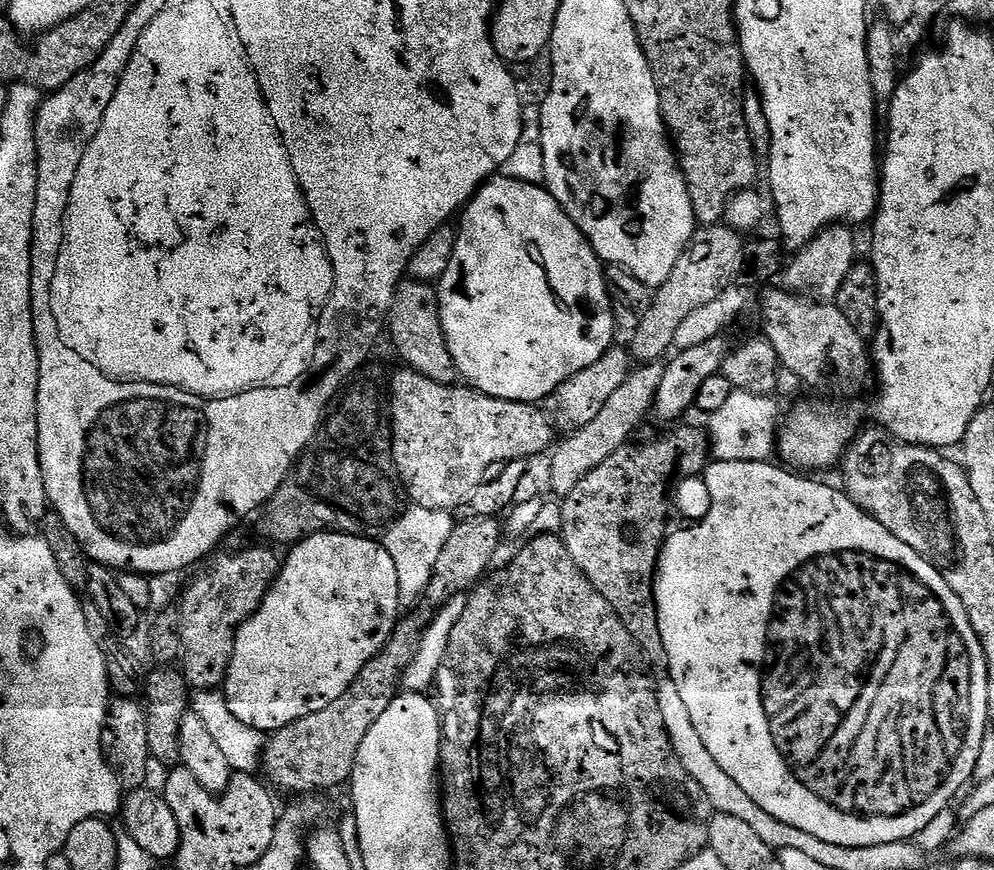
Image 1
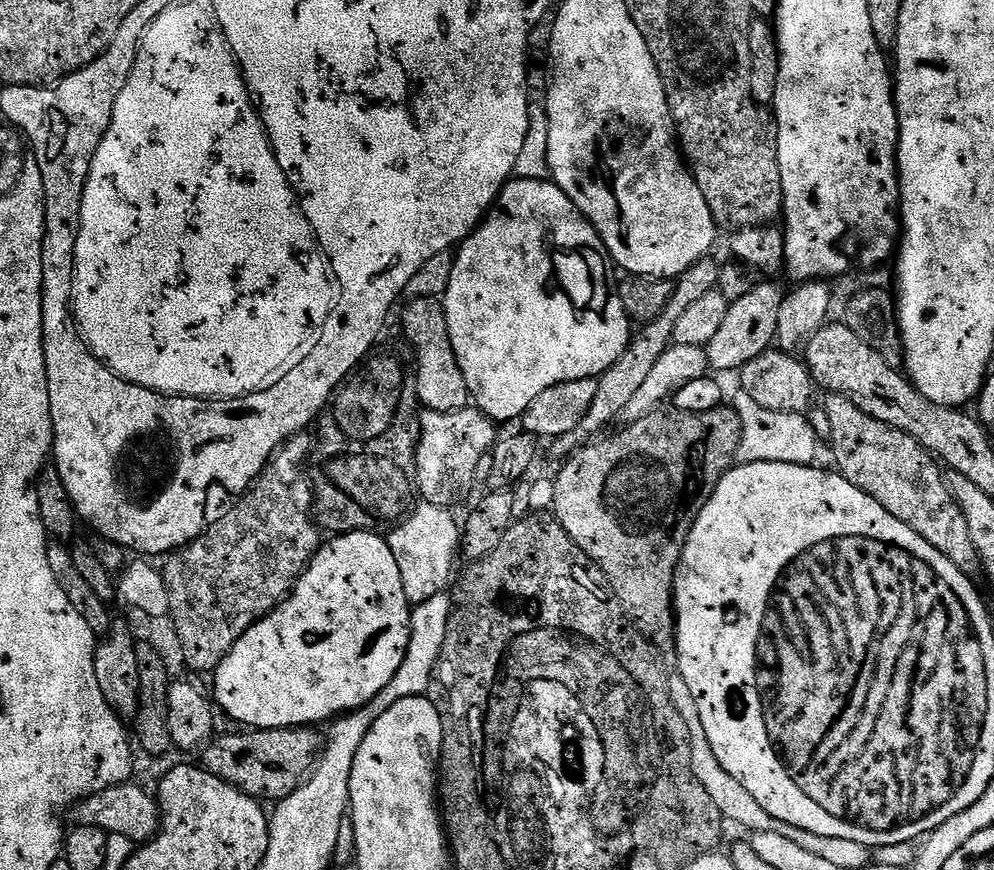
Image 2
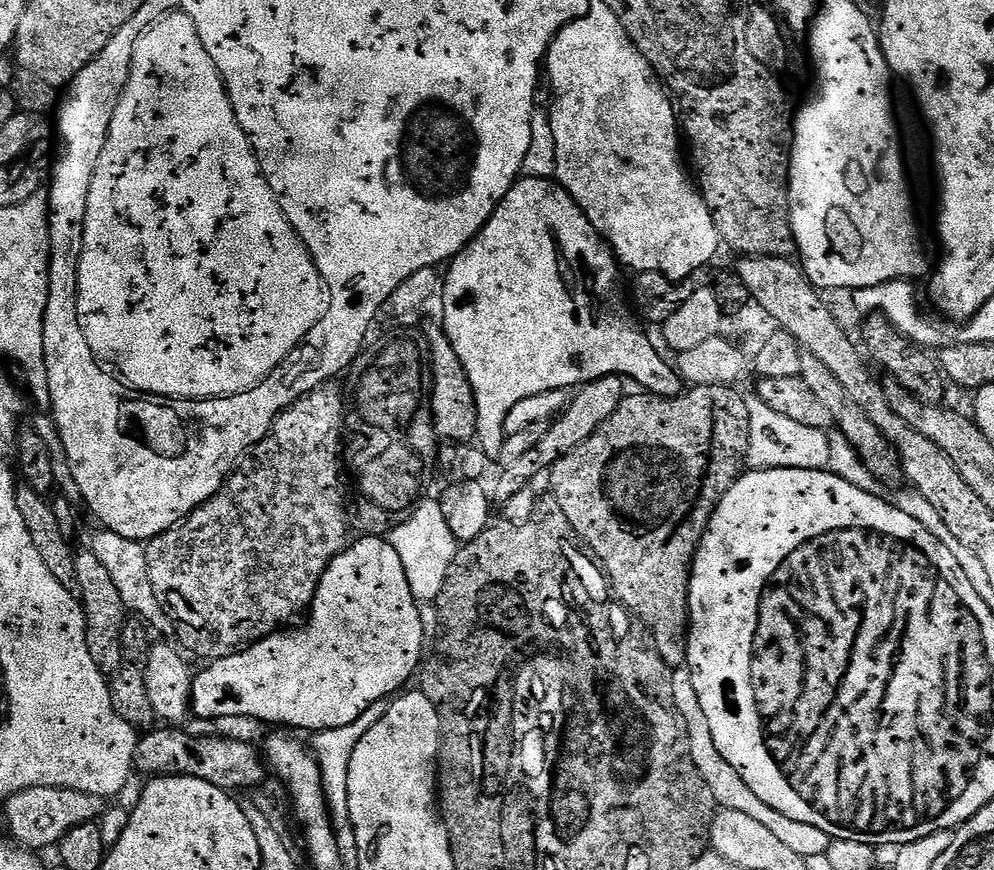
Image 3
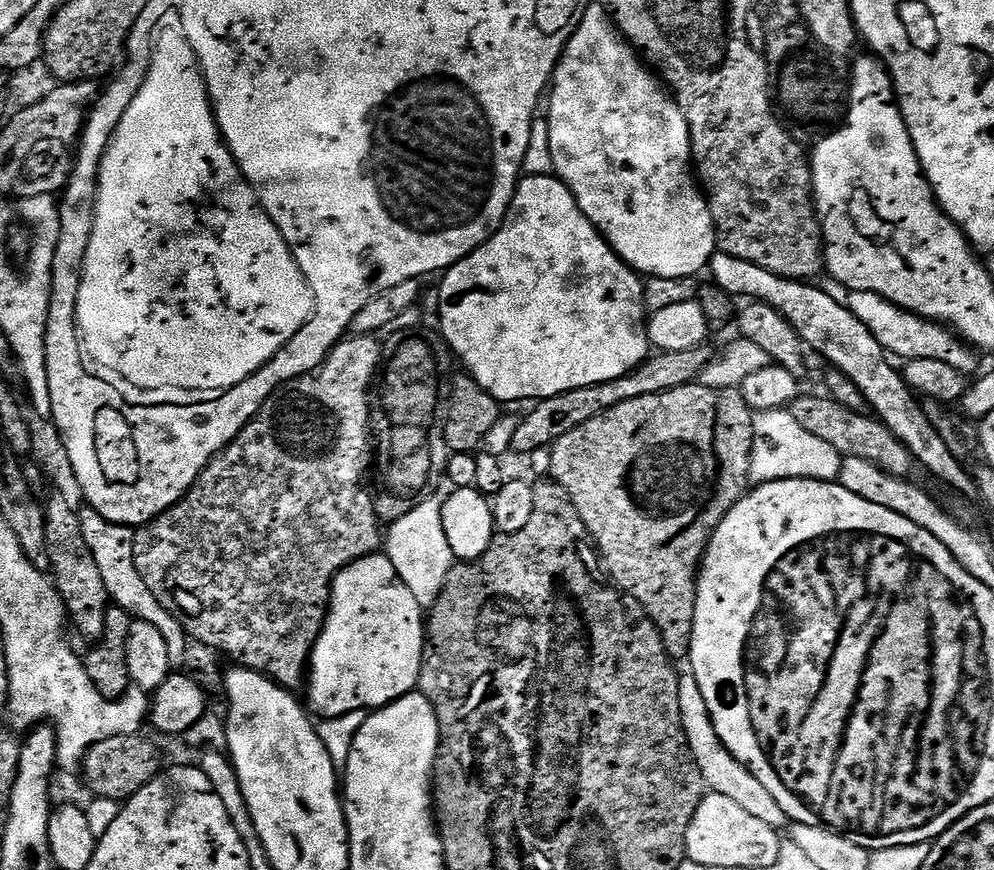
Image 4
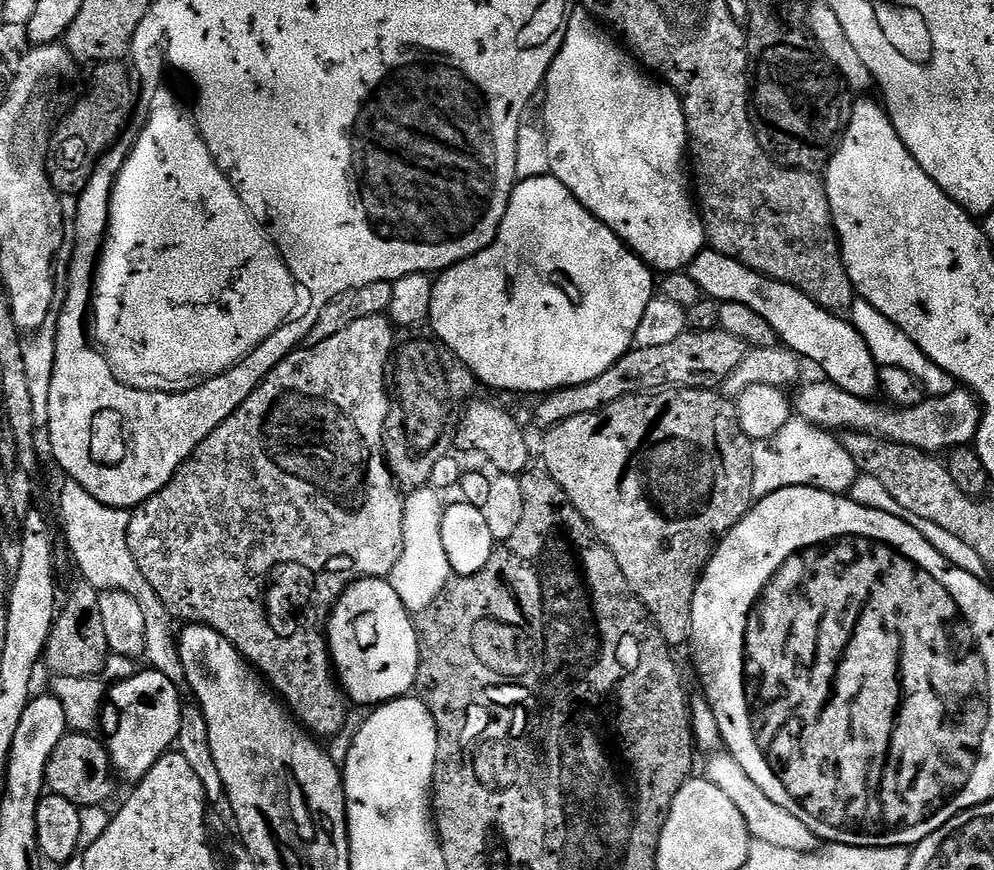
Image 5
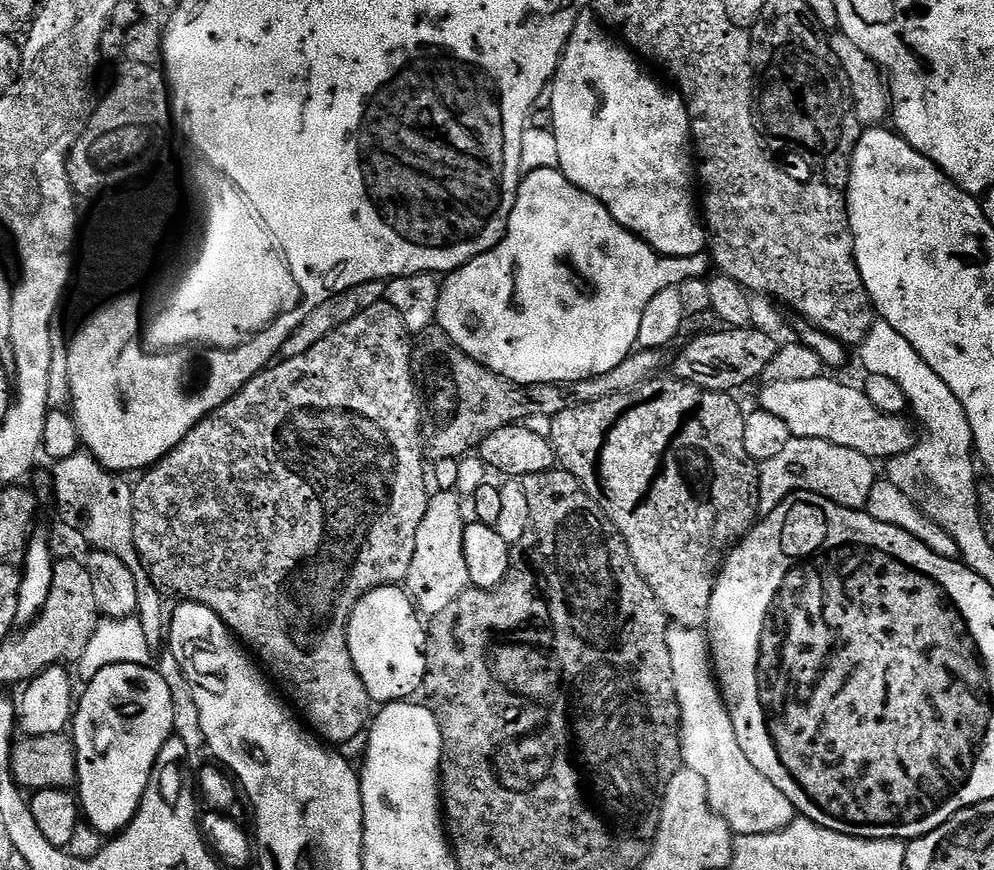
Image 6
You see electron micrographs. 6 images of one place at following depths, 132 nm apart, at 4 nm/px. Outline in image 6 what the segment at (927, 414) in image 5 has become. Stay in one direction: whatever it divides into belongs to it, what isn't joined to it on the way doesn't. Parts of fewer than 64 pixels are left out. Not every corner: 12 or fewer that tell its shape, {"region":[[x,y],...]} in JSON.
{"region":[[828,374],[765,383],[759,407],[795,438],[822,438],[877,462],[918,442]]}

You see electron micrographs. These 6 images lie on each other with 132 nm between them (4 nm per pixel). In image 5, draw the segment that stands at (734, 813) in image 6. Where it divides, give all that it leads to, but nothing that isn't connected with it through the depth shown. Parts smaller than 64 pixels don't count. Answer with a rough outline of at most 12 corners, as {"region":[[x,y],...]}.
{"region":[[731,754],[708,764],[760,844],[815,852],[818,837]]}

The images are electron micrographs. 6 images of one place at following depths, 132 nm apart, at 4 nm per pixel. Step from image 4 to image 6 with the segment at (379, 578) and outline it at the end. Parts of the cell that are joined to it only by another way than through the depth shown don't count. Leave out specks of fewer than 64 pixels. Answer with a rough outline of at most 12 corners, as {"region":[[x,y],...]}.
{"region":[[403,587],[350,614],[350,658],[377,705],[423,689],[425,621]]}

